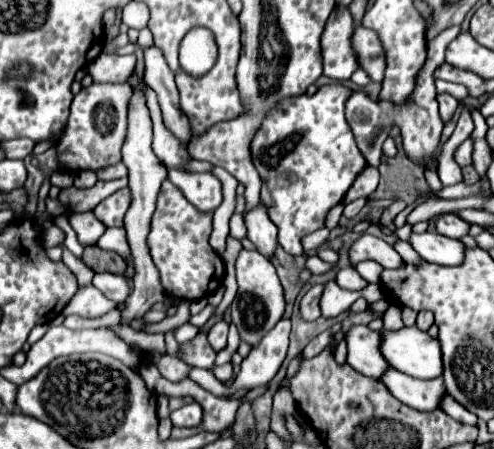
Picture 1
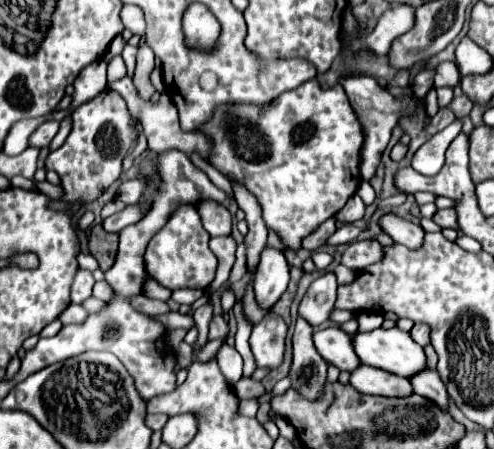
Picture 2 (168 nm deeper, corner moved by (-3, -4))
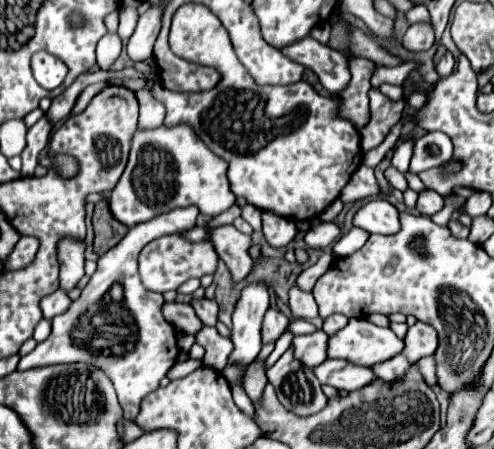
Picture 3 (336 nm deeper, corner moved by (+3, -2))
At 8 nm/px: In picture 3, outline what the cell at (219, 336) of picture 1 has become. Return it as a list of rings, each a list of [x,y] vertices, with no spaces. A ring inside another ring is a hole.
[[[194,298],[194,300],[192,300],[192,308],[196,310],[198,318],[200,318],[206,326],[216,326],[216,322],[218,322],[218,304],[216,304],[216,300]]]

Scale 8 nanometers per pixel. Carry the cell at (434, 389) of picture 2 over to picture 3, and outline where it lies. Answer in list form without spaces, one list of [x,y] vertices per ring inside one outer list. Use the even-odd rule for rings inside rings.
[[[396,354],[396,358],[388,358],[388,362],[380,362],[380,366],[374,366],[372,372],[374,372],[378,378],[384,378],[386,382],[394,382],[394,380],[400,378],[408,368],[410,368],[410,362],[408,362],[402,354]]]

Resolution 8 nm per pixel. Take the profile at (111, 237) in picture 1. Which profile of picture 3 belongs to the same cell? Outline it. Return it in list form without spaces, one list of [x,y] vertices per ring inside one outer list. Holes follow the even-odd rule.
[[[196,206],[176,208],[150,222],[132,226],[114,248],[100,256],[98,270],[92,278],[96,282],[96,288],[82,288],[80,298],[74,300],[64,314],[54,318],[50,336],[44,342],[36,344],[30,354],[22,356],[18,370],[72,362],[96,366],[104,370],[104,374],[108,374],[112,380],[124,418],[134,420],[140,412],[142,398],[160,386],[160,380],[176,364],[176,358],[180,354],[180,348],[176,344],[176,330],[162,316],[162,294],[146,290],[140,282],[138,254],[148,242],[160,236],[194,228],[196,216]],[[114,288],[120,292],[114,294]]]

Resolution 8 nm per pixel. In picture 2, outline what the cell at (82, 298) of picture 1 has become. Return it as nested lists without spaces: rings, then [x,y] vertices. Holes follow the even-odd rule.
[[[78,270],[72,284],[72,304],[82,304],[84,300],[88,300],[92,296],[92,286],[94,286],[92,274],[88,270]]]

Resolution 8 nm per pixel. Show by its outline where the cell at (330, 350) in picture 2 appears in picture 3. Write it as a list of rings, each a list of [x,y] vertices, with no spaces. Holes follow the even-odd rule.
[[[316,330],[314,334],[308,336],[292,338],[294,358],[298,358],[308,368],[314,368],[326,360],[326,346],[328,346],[328,336],[322,330]]]

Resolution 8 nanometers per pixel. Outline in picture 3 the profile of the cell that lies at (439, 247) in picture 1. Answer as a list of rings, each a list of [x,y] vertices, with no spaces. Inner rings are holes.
[[[370,200],[354,216],[354,226],[368,234],[396,234],[400,230],[398,210],[388,200]]]

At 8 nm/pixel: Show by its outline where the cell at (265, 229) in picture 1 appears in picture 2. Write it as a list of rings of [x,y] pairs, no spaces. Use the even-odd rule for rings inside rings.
[[[266,246],[260,254],[260,264],[254,278],[254,292],[260,306],[264,308],[274,306],[276,300],[286,290],[288,280],[290,280],[290,266],[284,258],[284,252],[274,246]]]

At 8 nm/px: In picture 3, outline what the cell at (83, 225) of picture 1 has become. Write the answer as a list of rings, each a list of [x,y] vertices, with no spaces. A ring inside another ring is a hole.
[[[188,124],[136,130],[128,166],[118,186],[110,192],[110,210],[120,222],[148,222],[186,206],[196,206],[206,216],[218,216],[236,202],[226,170],[228,162],[212,154]],[[138,192],[146,192],[146,200]]]

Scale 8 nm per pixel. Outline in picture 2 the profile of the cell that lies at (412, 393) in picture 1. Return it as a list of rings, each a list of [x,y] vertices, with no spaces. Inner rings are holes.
[[[360,366],[350,374],[350,384],[364,394],[374,394],[374,396],[390,396],[390,398],[402,398],[410,396],[410,380],[394,376],[390,372],[382,372],[380,368],[370,368],[370,366]]]

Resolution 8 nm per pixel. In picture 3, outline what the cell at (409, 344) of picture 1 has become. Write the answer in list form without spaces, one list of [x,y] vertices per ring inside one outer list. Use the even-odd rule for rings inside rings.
[[[350,318],[350,322],[328,338],[328,358],[348,360],[358,366],[374,366],[400,354],[404,342],[390,330],[368,322],[366,318]]]

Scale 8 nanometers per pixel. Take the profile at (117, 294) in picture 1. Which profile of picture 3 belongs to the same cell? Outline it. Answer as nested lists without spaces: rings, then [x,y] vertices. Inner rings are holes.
[[[166,302],[164,308],[164,318],[178,330],[184,330],[190,336],[196,336],[204,324],[200,324],[200,318],[196,316],[194,308],[190,304],[180,304],[180,302]]]

